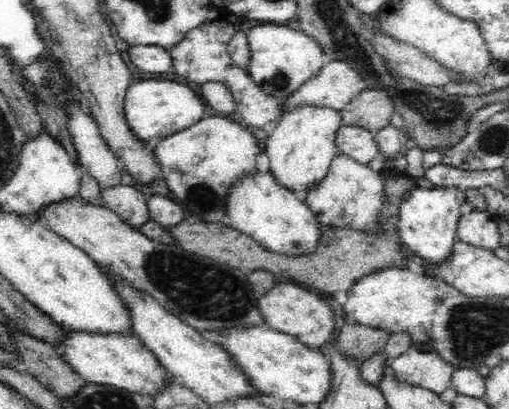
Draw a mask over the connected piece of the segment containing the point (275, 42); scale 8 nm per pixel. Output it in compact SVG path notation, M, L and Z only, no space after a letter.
M255 23L247 33L251 57L246 70L248 76L265 92L280 100L299 91L307 81L321 71L321 46L306 33L285 24Z

